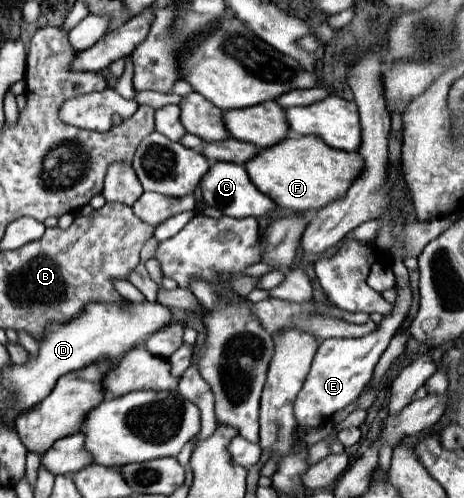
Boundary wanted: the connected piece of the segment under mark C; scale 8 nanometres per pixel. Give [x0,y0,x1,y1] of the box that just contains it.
[200,161,276,219]

